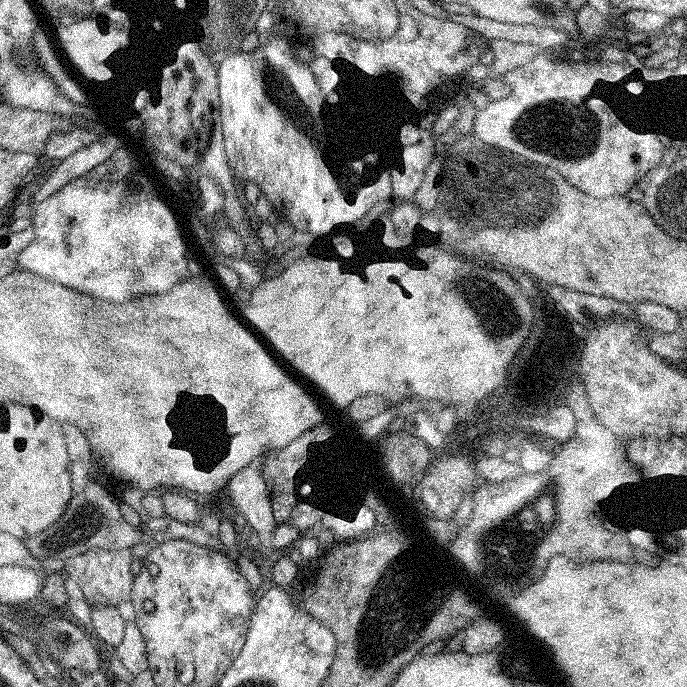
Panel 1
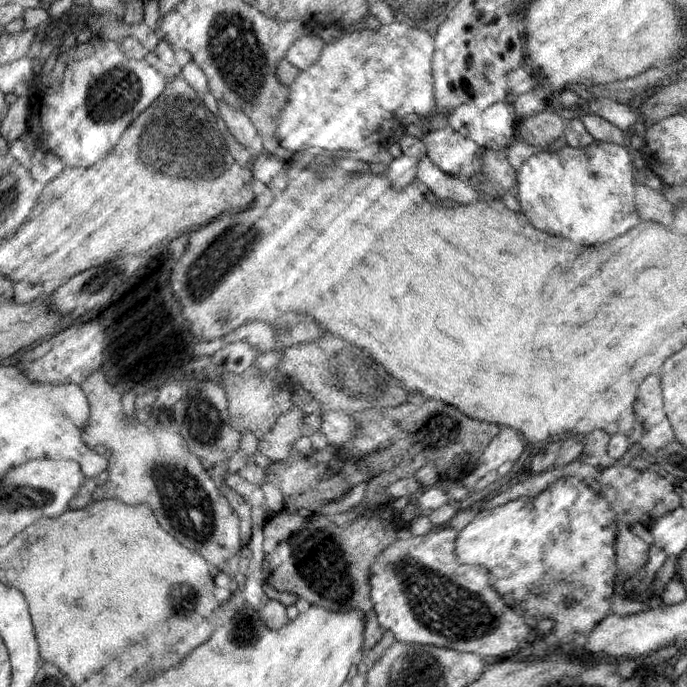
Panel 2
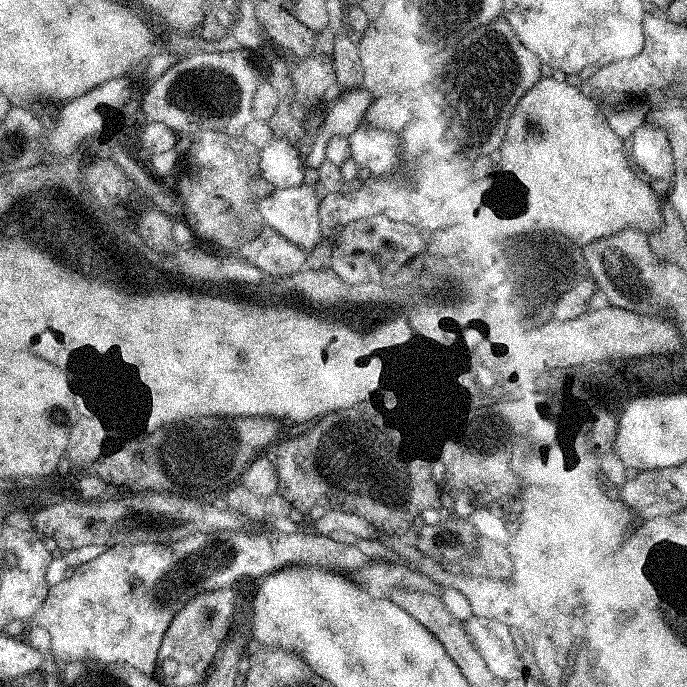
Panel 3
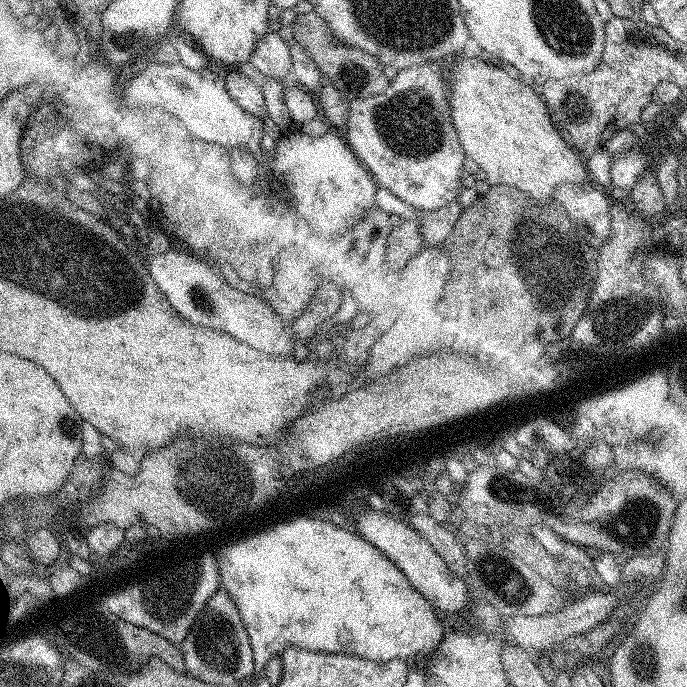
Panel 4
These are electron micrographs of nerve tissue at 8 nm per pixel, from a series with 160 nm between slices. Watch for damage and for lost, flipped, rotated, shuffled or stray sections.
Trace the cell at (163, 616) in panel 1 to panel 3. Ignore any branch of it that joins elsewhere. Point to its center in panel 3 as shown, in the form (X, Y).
(199, 628)

